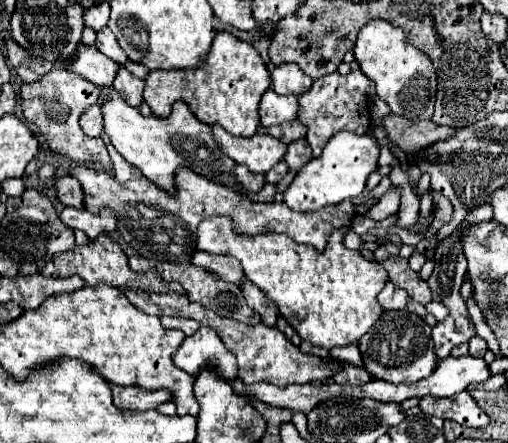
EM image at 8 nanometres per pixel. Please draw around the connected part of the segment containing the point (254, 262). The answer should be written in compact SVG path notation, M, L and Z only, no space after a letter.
M225 216L205 218L197 228L197 250L209 252L209 254L235 256L241 262L243 274L277 304L281 316L295 328L295 332L303 340L307 340L315 346L329 348L329 350L333 346L347 346L347 344L357 342L365 332L369 332L369 328L375 324L375 320L379 320L379 314L383 310L377 304L377 294L381 292L381 288L387 282L387 272L381 264L369 262L359 252L343 246L343 238L351 230L351 226L333 230L333 234L327 242L327 248L323 252L317 252L315 248L297 244L289 236L283 236L283 234L271 234L271 232L255 234L255 236L237 234L237 232L233 232L231 224L233 224L233 220L225 218Z

